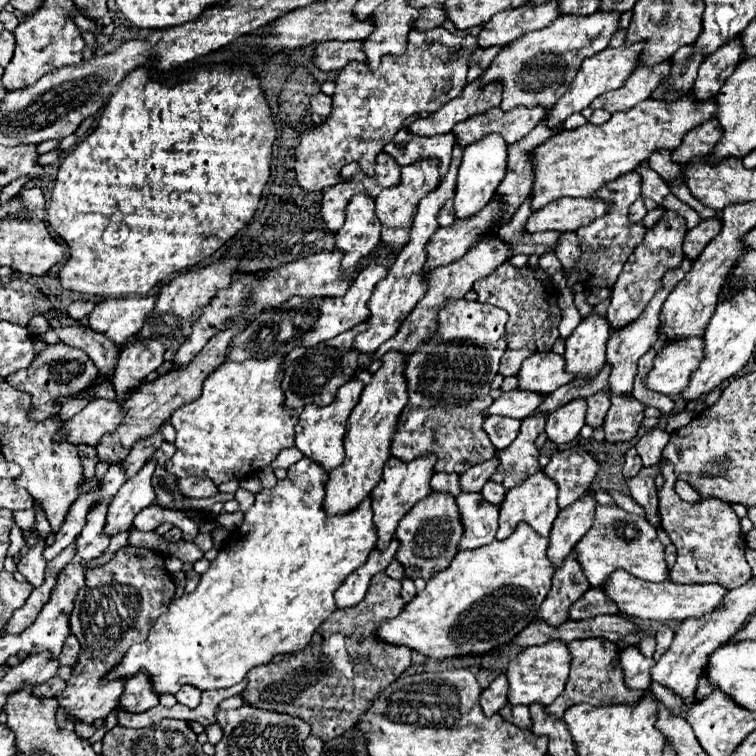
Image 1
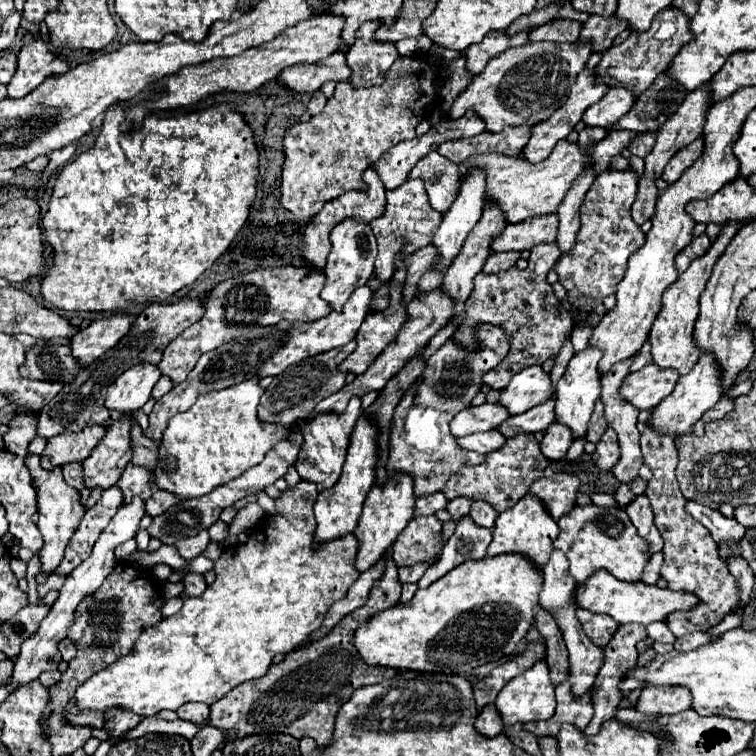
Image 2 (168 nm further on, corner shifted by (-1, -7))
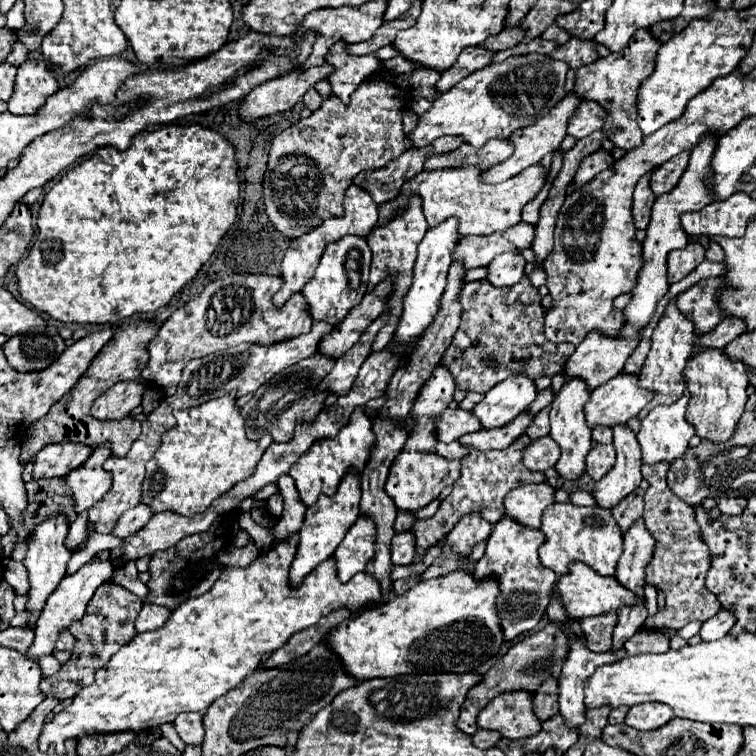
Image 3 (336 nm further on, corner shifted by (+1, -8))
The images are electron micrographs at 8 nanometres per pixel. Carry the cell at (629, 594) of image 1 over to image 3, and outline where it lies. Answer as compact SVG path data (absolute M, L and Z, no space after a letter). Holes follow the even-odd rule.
M583 562L571 564L571 572L567 576L559 578L557 588L559 588L559 594L561 594L563 606L567 608L567 614L575 620L581 620L581 618L587 618L587 616L601 616L601 614L607 614L611 610L619 610L619 608L625 608L625 606L637 606L637 604L643 602L639 596L635 596L635 592L629 592L615 578L601 576L599 572L595 572L593 568L589 568Z

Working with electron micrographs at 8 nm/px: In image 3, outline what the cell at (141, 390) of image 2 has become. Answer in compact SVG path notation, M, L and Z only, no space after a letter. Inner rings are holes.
M141 380L117 382L95 400L91 414L99 420L115 420L115 418L129 416L133 408L141 406L145 388L147 384Z

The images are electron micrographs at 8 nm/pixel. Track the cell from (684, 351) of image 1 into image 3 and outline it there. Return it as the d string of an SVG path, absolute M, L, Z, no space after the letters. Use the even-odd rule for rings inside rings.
M623 372L591 392L589 402L585 404L587 424L589 428L597 424L625 424L629 418L637 416L653 396L653 390L639 388L639 378L635 374Z

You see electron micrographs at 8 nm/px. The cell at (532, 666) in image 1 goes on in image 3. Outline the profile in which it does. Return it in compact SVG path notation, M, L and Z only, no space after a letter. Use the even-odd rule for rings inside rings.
M529 690L501 692L483 708L477 724L487 730L497 730L511 740L533 736L541 728L541 720L533 710L533 698Z

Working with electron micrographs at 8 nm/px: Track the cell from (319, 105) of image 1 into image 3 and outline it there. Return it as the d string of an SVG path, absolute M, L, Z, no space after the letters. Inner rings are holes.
M311 88L311 90L307 90L307 94L303 96L303 102L305 102L305 108L309 108L309 110L313 112L313 110L317 110L317 108L321 106L323 98L319 96L319 92L317 92L315 88Z

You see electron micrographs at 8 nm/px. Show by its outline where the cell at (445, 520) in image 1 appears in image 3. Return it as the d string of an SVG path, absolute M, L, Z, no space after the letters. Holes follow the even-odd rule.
M411 530L395 534L391 542L393 564L411 564L415 560L415 534Z

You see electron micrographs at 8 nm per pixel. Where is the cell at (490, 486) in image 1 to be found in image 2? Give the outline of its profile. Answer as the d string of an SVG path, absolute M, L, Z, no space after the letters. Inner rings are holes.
M473 501L471 511L469 511L469 517L471 517L471 521L473 521L475 525L491 529L491 527L495 525L497 511L495 511L493 507L489 507L487 503L483 503L483 501Z

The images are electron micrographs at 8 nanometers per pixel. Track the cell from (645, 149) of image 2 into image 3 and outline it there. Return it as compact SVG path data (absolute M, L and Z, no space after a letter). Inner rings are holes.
M641 28L631 38L631 44L623 48L621 52L613 52L607 58L599 58L577 70L575 92L579 92L583 100L597 100L599 104L603 104L603 108L607 108L609 118L603 130L607 132L607 138L617 148L633 150L643 144L643 132L637 124L637 94L639 94L641 82L647 76L651 76L651 72L655 70L659 48L661 48L661 42L651 34L651 30Z

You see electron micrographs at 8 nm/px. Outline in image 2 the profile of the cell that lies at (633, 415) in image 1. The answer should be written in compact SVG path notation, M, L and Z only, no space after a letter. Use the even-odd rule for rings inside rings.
M609 427L607 433L601 437L601 441L597 443L595 453L591 455L591 461L601 469L601 471L609 471L617 461L619 461L619 443L617 443L617 435L615 431Z

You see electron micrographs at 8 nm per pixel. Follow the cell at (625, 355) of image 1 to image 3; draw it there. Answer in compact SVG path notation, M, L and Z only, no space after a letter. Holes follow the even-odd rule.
M625 424L613 426L613 444L617 450L615 466L595 484L593 496L597 506L611 508L623 496L631 494L641 482L641 446L635 432Z

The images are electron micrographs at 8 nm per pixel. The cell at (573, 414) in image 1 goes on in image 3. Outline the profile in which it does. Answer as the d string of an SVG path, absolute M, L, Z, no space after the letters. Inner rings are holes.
M543 436L543 438L539 438L539 440L533 440L533 442L525 448L523 464L525 464L529 470L541 470L541 472L545 472L547 468L551 468L551 466L557 464L559 456L561 456L559 444L557 444L551 436Z

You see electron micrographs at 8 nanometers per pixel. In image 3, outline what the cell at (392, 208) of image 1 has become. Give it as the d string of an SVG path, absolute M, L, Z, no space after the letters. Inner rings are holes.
M409 196L409 202L411 204L407 204L407 208L399 210L397 216L393 216L387 224L375 226L367 236L367 244L373 252L369 290L373 290L373 286L379 284L381 280L385 280L387 276L393 276L395 292L391 294L391 298L407 294L407 290L411 286L411 278L413 278L413 264L415 264L415 258L417 258L417 246L427 232L427 220L425 220L425 214L423 214L421 196Z

